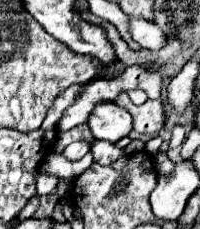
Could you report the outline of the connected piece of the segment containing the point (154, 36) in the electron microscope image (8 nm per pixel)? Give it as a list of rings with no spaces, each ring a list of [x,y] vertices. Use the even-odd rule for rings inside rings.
[[[129,17],[129,33],[145,49],[161,49],[167,43],[167,35],[147,19]]]

